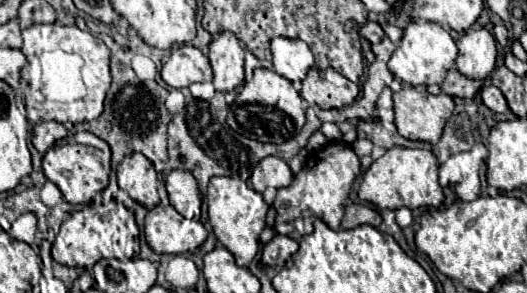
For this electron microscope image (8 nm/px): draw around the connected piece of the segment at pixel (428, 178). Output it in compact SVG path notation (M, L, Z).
M393 147L383 157L373 161L359 183L359 199L377 205L379 209L417 209L417 207L439 207L443 203L443 189L437 177L437 157L429 149L407 149Z

